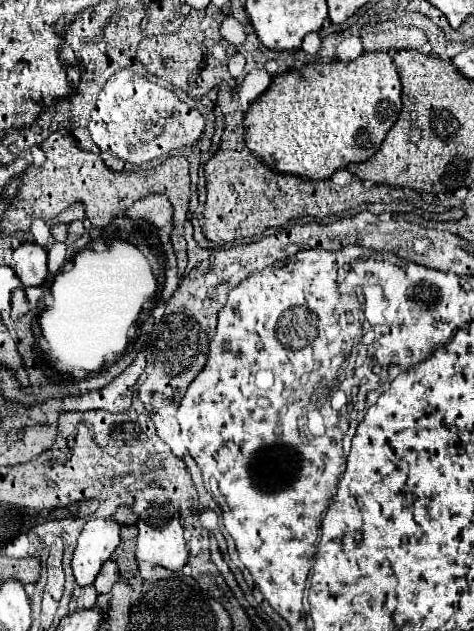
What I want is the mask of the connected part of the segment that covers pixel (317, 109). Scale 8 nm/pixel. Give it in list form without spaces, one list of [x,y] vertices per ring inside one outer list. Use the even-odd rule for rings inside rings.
[[[363,53],[353,61],[301,61],[295,59],[291,69],[271,77],[269,89],[251,103],[243,127],[249,151],[267,161],[267,165],[285,175],[299,175],[314,180],[329,179],[337,169],[349,163],[361,163],[373,157],[385,135],[395,125],[401,111],[401,81],[389,53]]]

